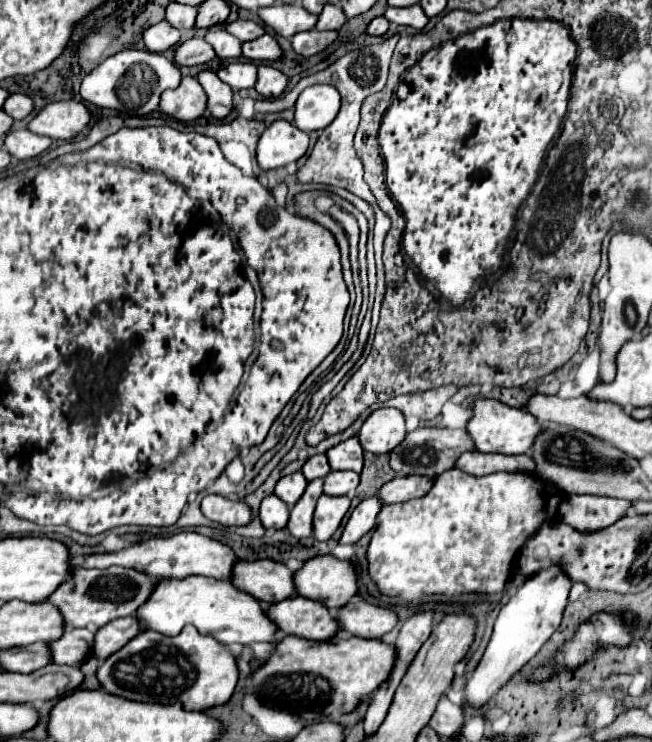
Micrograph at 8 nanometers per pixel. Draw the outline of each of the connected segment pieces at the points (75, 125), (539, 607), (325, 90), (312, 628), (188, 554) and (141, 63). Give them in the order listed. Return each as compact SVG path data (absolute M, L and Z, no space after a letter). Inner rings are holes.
M52 102L34 116L34 120L28 124L28 130L52 140L72 140L88 126L90 118L92 114L82 102Z
M550 566L544 572L536 572L532 578L528 578L524 586L520 586L516 594L502 606L490 644L464 688L464 696L468 698L470 706L482 708L484 702L488 702L558 630L568 604L570 588L572 580L558 566Z
M310 86L306 88L294 110L294 126L302 132L324 130L340 110L340 94L334 86Z
M290 596L274 604L268 608L268 614L284 634L296 634L308 640L330 640L342 630L326 606L304 596Z
M180 532L170 538L154 538L146 542L138 542L132 548L110 552L110 554L92 554L92 556L80 556L74 558L74 564L78 568L108 568L108 566L126 566L126 568L138 568L152 576L154 580L160 578L186 578L192 574L210 576L210 578L232 578L232 568L238 562L234 550L214 538L206 538L198 532Z
M130 48L106 58L100 66L96 66L82 80L80 96L94 106L114 108L124 116L146 116L158 108L160 94L168 88L178 88L180 80L180 68L162 54Z

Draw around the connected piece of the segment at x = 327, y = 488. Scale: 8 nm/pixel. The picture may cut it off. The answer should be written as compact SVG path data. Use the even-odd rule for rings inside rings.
M330 472L324 478L324 494L328 496L346 496L352 494L360 482L360 476L356 472Z

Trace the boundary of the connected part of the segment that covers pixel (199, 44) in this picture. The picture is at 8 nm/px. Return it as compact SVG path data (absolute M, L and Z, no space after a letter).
M192 38L186 40L176 48L176 64L178 66L198 66L198 64L208 64L214 60L216 52L214 48L204 40L204 38Z

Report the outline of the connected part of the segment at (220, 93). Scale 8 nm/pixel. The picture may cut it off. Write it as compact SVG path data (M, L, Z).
M210 70L200 72L198 82L202 84L204 92L208 94L208 110L216 120L224 120L234 110L234 92L228 88L228 84L222 84L218 76Z

